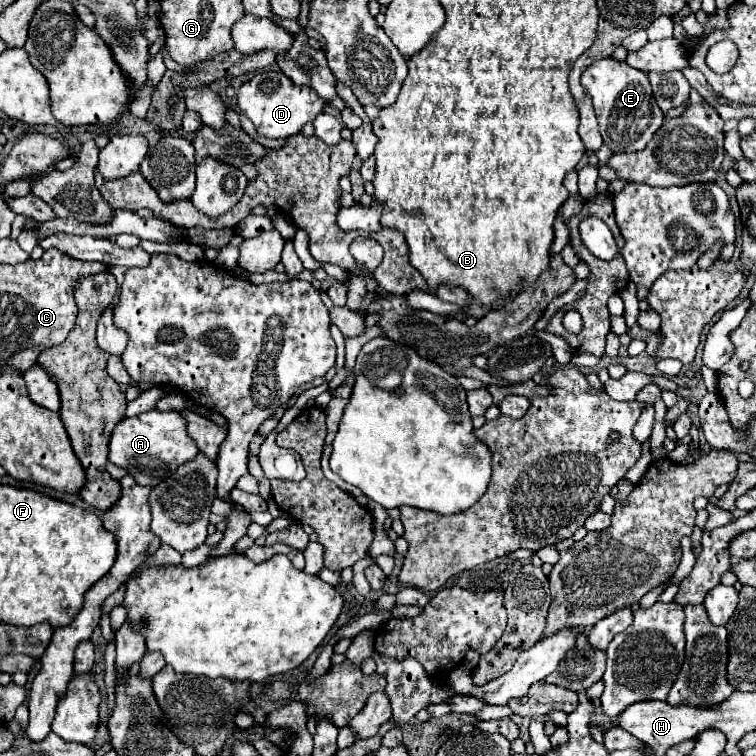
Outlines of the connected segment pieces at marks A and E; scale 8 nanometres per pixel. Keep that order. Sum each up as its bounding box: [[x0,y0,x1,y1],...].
[[109,409,199,487],[581,57,665,153]]

